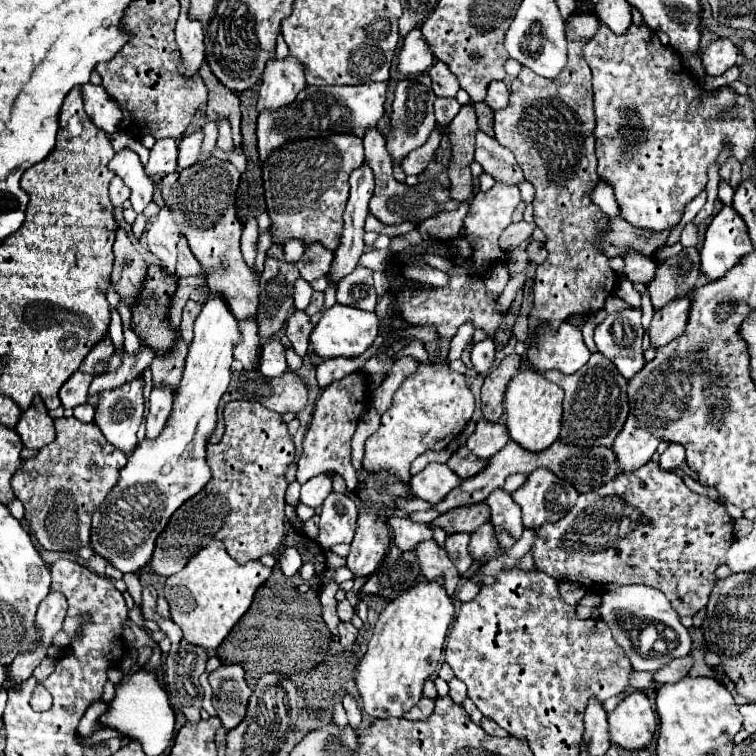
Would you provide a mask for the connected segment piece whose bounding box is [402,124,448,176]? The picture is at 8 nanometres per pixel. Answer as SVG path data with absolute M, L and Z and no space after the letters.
M438 124L438 126L434 128L434 132L430 134L430 138L426 140L426 144L420 146L420 148L416 148L416 150L412 150L412 152L402 160L402 170L404 170L406 176L408 176L408 174L420 174L422 170L426 170L428 162L430 162L432 156L434 156L434 150L436 150L438 144L440 144L440 132L448 132L448 128Z

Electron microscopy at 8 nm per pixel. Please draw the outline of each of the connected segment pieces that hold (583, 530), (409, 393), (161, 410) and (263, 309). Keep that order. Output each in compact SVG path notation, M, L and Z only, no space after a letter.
M650 460L642 468L638 468L636 472L618 474L614 480L606 482L602 488L598 488L594 492L588 492L588 494L580 494L576 504L574 504L574 508L560 520L560 528L558 528L558 524L544 524L542 528L538 528L538 540L536 540L534 548L532 548L532 552L534 552L534 564L536 564L536 568L540 568L540 572L546 572L548 576L554 576L560 582L562 580L578 582L578 584L584 584L590 590L602 588L602 594L606 590L618 588L622 584L646 584L646 586L652 586L656 590L664 592L666 598L672 602L672 608L678 612L678 616L694 616L698 610L706 608L708 596L710 596L710 592L712 592L712 588L716 584L714 572L716 572L716 568L720 564L724 564L726 552L728 552L732 542L734 542L734 518L728 514L726 506L722 502L718 502L718 500L712 500L708 496L692 492L676 472L662 470L658 462Z
M420 364L418 372L404 380L394 394L390 410L382 416L378 432L366 440L364 470L370 474L388 472L400 482L410 482L410 464L426 450L442 450L464 430L476 408L472 390L462 374L452 372L446 364Z
M154 388L150 394L150 410L146 416L146 440L158 438L166 426L166 420L170 416L172 408L172 388Z
M266 256L266 268L260 276L262 296L258 308L258 332L260 336L276 334L290 308L294 306L294 282L300 276L296 264Z

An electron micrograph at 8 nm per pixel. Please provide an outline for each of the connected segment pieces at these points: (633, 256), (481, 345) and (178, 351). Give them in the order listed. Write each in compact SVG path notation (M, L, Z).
M628 252L624 256L624 262L626 262L624 274L630 282L634 282L634 284L640 282L640 284L648 286L654 280L658 264L652 260L652 256L642 256L638 252Z
M486 338L482 342L476 342L472 348L472 364L476 372L486 374L494 362L494 340Z
M180 340L180 344L176 344L172 356L156 356L152 360L150 370L152 370L152 382L154 382L154 386L170 384L172 388L176 388L176 384L178 384L178 380L182 376L186 350L188 350L186 342Z

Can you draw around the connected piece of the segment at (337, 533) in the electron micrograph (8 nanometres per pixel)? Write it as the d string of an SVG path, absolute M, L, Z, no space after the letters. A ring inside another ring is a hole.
M332 492L322 504L318 544L322 548L332 548L340 542L350 544L356 530L356 518L358 508L354 506L354 502L348 496Z

